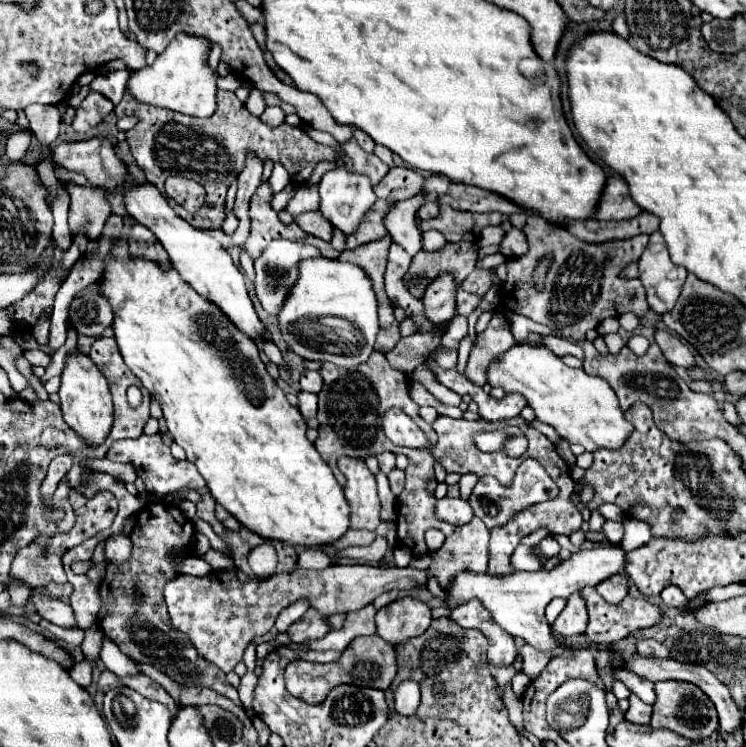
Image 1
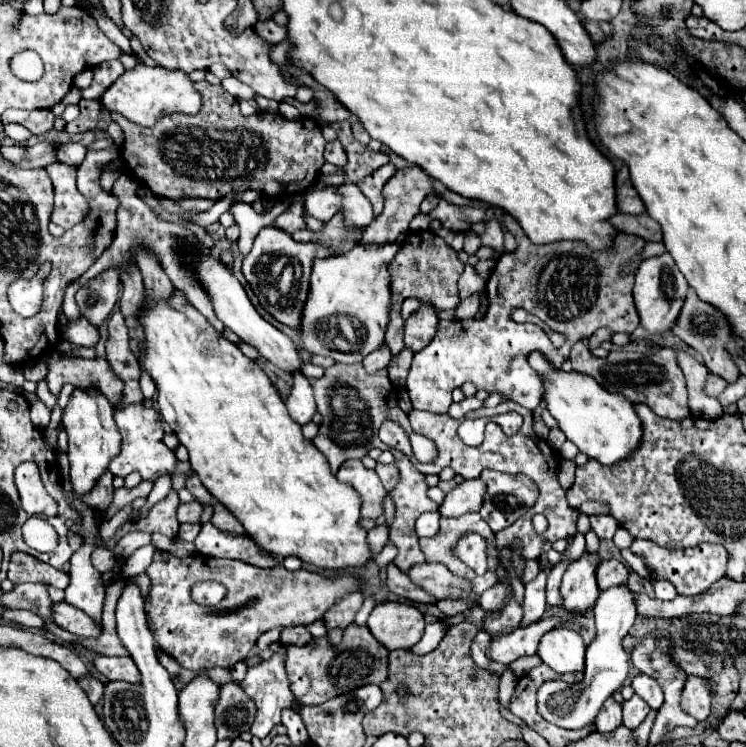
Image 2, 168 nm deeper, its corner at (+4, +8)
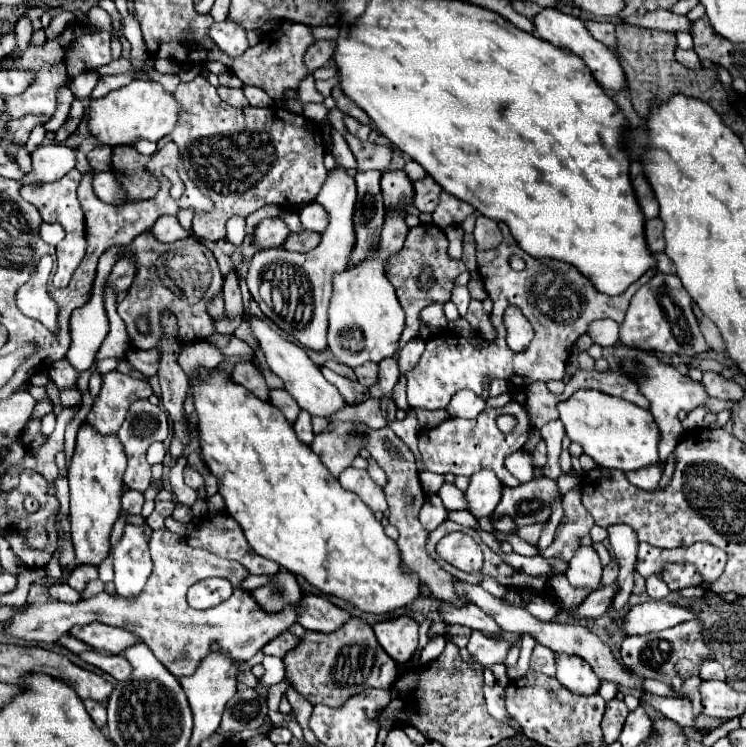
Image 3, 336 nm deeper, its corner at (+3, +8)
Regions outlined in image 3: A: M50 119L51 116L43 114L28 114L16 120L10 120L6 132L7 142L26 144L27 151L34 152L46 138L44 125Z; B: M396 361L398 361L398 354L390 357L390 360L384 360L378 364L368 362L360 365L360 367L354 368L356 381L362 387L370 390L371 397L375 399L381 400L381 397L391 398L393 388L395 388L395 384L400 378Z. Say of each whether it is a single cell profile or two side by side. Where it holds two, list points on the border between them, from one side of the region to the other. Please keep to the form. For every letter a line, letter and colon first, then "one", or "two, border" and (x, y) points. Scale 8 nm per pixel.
A: two, border (43, 126), (38, 125), (34, 127), (29, 133), (26, 143)
B: two, border (378, 364), (377, 382), (371, 390)

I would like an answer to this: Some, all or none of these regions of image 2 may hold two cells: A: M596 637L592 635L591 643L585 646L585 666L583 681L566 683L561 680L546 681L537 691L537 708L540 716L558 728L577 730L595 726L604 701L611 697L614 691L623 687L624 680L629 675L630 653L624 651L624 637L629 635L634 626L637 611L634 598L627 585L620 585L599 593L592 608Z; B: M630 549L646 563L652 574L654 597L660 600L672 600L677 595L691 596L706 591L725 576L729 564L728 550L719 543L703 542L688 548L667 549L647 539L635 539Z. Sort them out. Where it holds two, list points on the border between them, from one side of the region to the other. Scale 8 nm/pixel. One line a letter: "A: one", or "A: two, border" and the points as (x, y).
A: one
B: two, border (653, 580), (669, 580), (678, 594)

